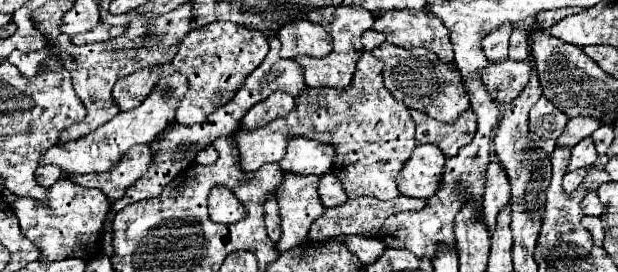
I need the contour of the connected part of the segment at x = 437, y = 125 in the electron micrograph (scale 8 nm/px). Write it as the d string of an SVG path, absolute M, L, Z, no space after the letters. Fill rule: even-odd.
M411 110L411 116L417 126L417 142L435 144L435 146L439 146L439 150L445 156L455 156L461 146L465 146L473 140L477 118L471 110L461 114L455 124L445 124L445 122L433 120L419 110Z

